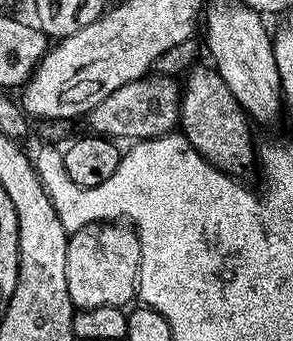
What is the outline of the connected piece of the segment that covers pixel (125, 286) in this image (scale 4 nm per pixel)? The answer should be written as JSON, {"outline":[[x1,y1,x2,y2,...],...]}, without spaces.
{"outline":[[124,221,90,222,69,234,67,292,77,310,104,306,128,307,137,293,137,273,140,267,141,245,137,231]]}

